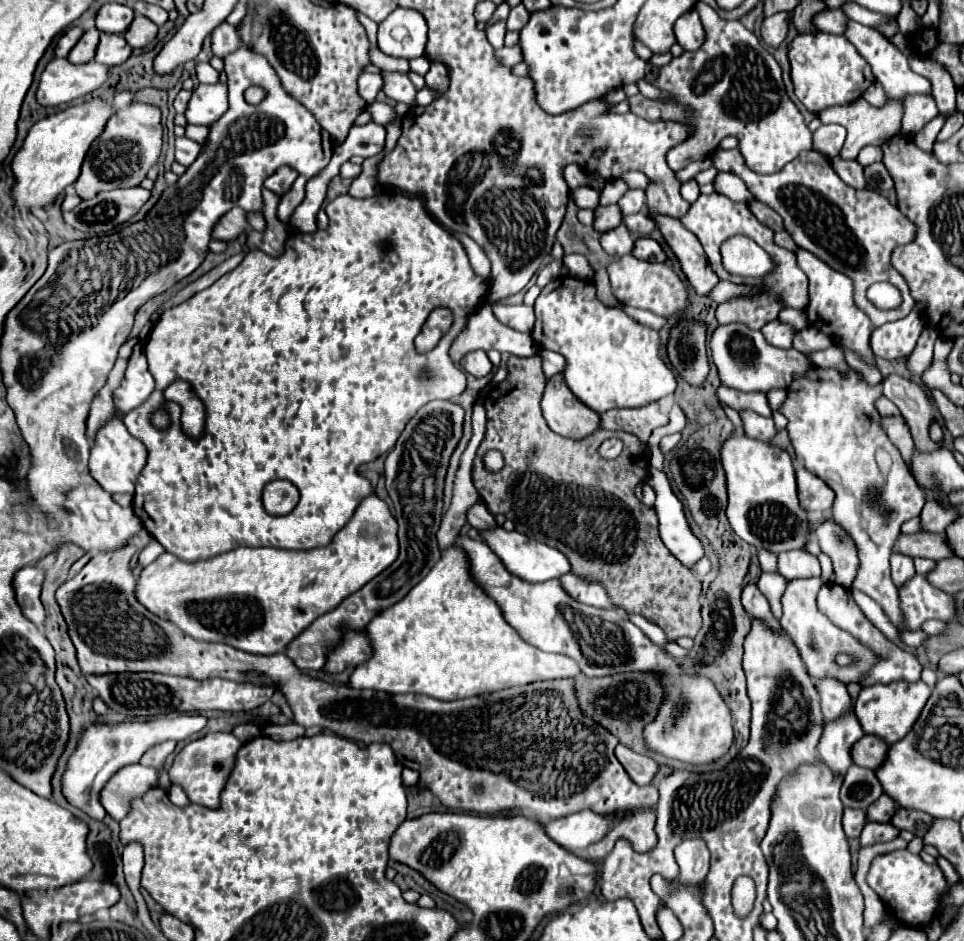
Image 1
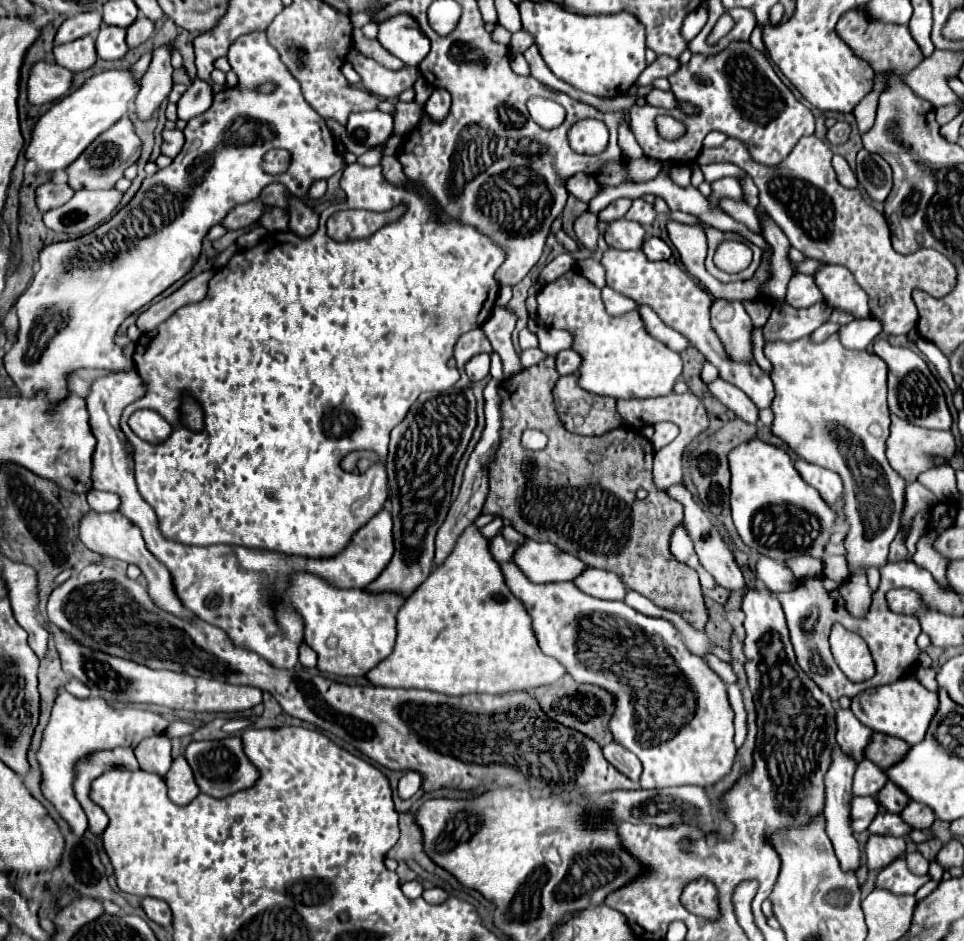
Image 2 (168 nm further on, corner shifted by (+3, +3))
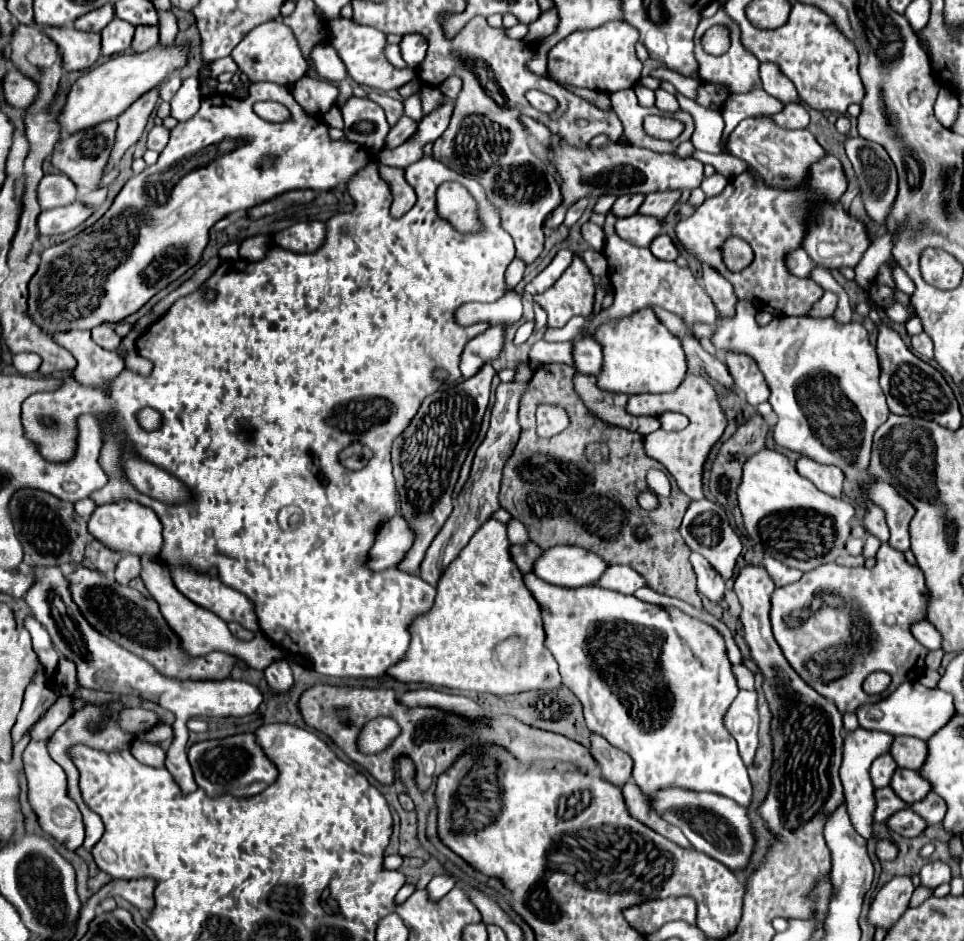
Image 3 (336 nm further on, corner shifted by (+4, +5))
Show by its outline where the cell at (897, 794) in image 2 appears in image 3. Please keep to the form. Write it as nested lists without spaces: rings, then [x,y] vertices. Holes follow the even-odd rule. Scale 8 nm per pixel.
[[[898,768],[894,772],[890,786],[898,794],[898,798],[910,806],[930,792],[930,784],[918,774],[918,770],[906,770],[906,768]]]

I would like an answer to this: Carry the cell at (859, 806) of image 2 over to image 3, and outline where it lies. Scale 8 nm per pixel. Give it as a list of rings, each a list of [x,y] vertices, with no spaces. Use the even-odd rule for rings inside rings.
[[[878,788],[874,792],[876,798],[876,810],[874,810],[874,822],[884,822],[888,820],[894,812],[908,808],[894,792],[892,788]]]

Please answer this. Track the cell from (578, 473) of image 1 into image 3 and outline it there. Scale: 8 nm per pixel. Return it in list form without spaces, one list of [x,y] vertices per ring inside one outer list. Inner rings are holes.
[[[554,362],[542,364],[534,370],[526,392],[520,398],[520,440],[504,466],[498,498],[500,506],[508,510],[512,518],[522,520],[530,540],[540,548],[550,548],[556,544],[586,548],[596,556],[602,556],[606,564],[626,564],[634,568],[654,592],[680,598],[702,610],[696,576],[688,560],[690,548],[680,536],[680,522],[690,504],[690,498],[680,492],[674,480],[670,480],[672,494],[668,498],[658,498],[658,506],[654,510],[640,508],[638,496],[648,490],[646,472],[662,464],[646,454],[644,438],[640,434],[618,426],[608,426],[586,410],[572,388],[574,374],[576,372],[572,366]],[[540,404],[554,404],[564,408],[570,420],[568,428],[548,440],[538,438],[536,408]],[[590,442],[606,442],[610,448],[610,460],[604,464],[592,464],[588,460],[580,462],[584,448]],[[544,458],[548,462],[540,466],[538,462],[544,462]],[[520,476],[526,486],[534,488],[538,484],[538,488],[534,492],[520,490],[510,494],[512,480]],[[520,504],[528,504],[530,516],[524,516]],[[636,528],[644,528],[646,538],[636,538]]]

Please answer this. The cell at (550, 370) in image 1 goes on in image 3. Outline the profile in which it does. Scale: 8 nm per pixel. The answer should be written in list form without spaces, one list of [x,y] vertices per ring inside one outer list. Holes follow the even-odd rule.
[[[590,336],[572,344],[574,368],[582,374],[598,374],[602,366],[602,350],[600,344]]]

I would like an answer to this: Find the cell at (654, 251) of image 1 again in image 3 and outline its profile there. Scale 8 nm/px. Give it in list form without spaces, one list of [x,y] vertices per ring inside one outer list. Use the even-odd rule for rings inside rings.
[[[666,234],[656,236],[650,244],[650,250],[660,260],[676,260],[678,258],[678,248],[674,246],[674,242]]]

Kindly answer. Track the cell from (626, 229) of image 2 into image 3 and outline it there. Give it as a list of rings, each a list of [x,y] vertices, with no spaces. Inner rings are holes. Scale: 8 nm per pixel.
[[[632,214],[616,220],[616,232],[622,236],[622,240],[646,248],[658,234],[662,234],[662,226],[660,220],[654,220],[652,216]]]

